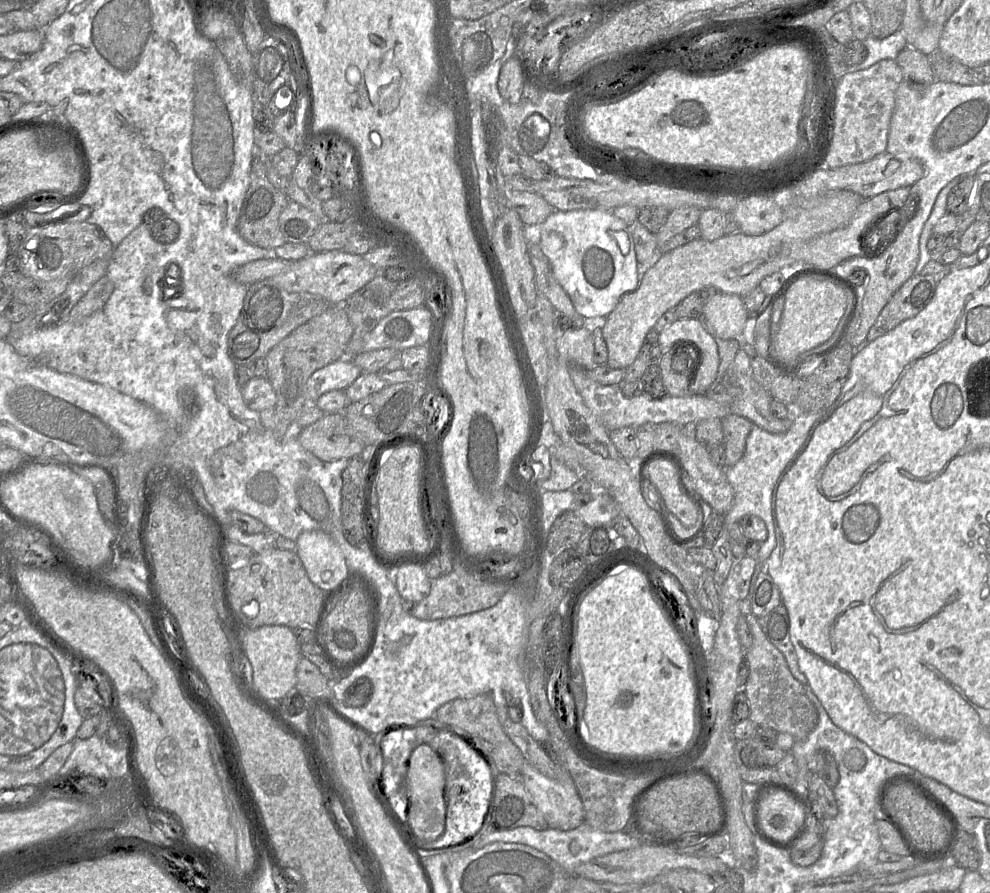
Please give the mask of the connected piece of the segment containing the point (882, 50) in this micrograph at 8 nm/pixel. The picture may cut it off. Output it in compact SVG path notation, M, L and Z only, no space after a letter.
M901 29L883 39L878 39L870 34L863 42L867 48L866 58L859 64L847 67L847 73L867 69L884 59L896 60L899 52L907 46Z

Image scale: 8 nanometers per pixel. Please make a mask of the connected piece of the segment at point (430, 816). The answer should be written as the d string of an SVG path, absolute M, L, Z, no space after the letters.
M428 744L417 746L410 758L407 772L409 808L408 825L417 841L433 842L444 832L446 824L445 768L441 757Z

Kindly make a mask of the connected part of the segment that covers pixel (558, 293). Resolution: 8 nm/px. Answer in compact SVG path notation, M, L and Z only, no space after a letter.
M539 225L524 226L524 236L528 242L528 253L534 268L538 293L547 297L556 311L576 321L577 328L583 327L584 317L578 314L569 296L555 279L550 263L540 248Z

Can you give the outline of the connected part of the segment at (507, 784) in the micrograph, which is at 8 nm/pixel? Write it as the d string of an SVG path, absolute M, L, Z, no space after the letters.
M499 773L496 778L496 791L494 797L491 798L489 810L487 812L483 825L476 836L473 836L471 839L466 840L454 847L423 850L421 852L421 855L423 857L428 857L444 853L460 852L462 850L466 850L466 848L472 848L474 843L484 835L490 824L494 829L498 831L510 830L516 827L531 827L539 831L549 828L548 823L543 817L542 813L532 802L532 799L526 791L522 781L518 777L510 777L507 774Z

